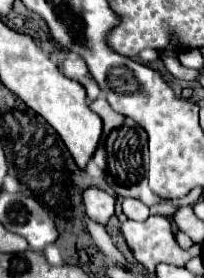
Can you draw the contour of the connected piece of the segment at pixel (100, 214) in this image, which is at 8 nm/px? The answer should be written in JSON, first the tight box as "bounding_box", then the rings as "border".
{"bounding_box":[83,188,115,226],"border":[[[87,188],[83,194],[83,204],[87,208],[87,216],[93,222],[107,226],[115,208],[115,200],[107,192],[97,190],[97,188]]]}

